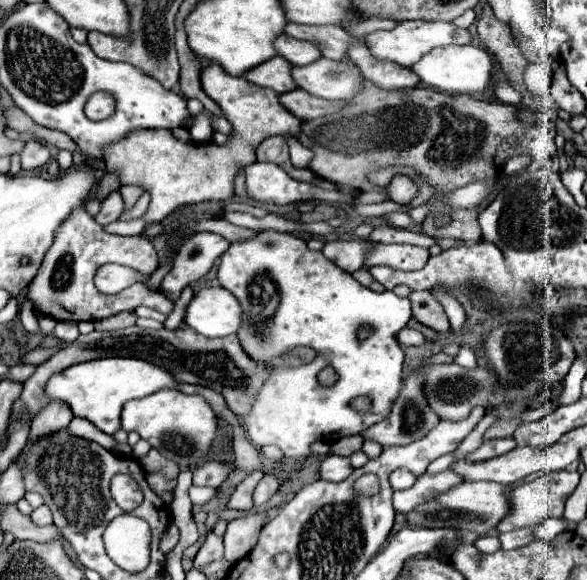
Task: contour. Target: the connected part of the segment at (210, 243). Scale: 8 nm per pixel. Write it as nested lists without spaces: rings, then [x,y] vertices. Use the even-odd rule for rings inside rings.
[[[197,232],[191,238],[185,240],[181,246],[173,268],[165,274],[159,292],[165,294],[171,302],[175,302],[181,294],[181,290],[205,276],[215,258],[223,254],[223,250],[229,248],[229,242],[213,232]]]

